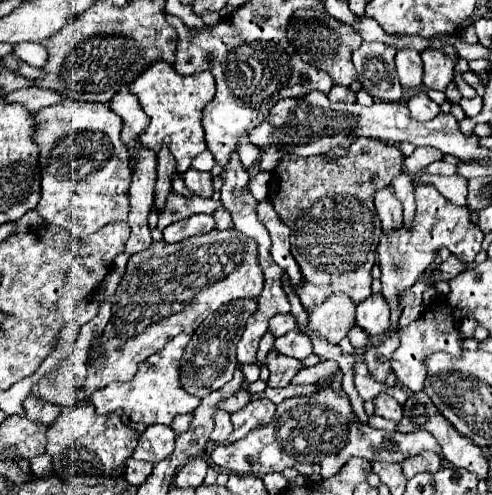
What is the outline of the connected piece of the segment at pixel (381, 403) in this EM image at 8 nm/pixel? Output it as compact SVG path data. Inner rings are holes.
M377 395L377 399L373 399L373 405L375 405L375 415L381 415L395 423L403 415L403 407L391 395Z

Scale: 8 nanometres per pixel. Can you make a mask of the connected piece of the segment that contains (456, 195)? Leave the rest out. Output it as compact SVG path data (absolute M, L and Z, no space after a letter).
M425 173L421 179L419 179L421 185L435 185L437 191L447 197L451 203L455 205L465 205L465 199L467 199L467 179L461 177L461 175L449 175L449 177L441 177L441 175L429 175Z

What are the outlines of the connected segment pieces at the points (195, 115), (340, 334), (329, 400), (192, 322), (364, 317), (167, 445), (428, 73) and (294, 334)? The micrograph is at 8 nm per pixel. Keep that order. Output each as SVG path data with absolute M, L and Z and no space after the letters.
M153 63L153 67L147 67L145 71L141 71L141 75L137 75L137 79L129 85L129 89L137 95L143 111L147 113L149 117L149 125L147 129L143 131L141 135L141 141L145 147L153 149L155 153L165 145L169 147L169 151L173 153L173 157L177 159L177 171L179 175L183 175L183 171L189 169L193 157L197 157L203 149L205 149L205 131L201 131L201 111L203 107L213 99L215 95L215 79L209 71L203 71L203 73L195 73L195 75L187 75L187 77L181 77L173 65L169 63Z
M331 295L325 303L309 309L307 317L305 333L315 331L335 345L347 335L349 327L355 325L355 305L347 295Z
M319 381L319 393L309 395L309 397L291 397L285 399L281 405L277 405L277 417L263 427L257 427L253 431L249 431L243 439L239 439L237 443L231 443L229 449L223 447L223 443L215 445L211 459L215 461L215 465L219 465L223 471L229 473L253 473L253 475L267 475L273 471L283 471L287 467L297 469L299 473L305 475L313 475L319 473L321 477L333 477L341 465L349 459L349 457L363 457L373 461L385 461L385 463L401 463L413 455L419 455L421 451L433 451L437 455L441 455L441 449L437 447L437 441L433 439L433 435L429 435L427 431L415 431L415 433L399 433L399 431L377 431L369 425L359 423L353 413L351 413L351 403L347 399L345 393L335 393L329 387L329 381Z
M235 229L227 231L209 231L201 235L187 237L179 243L187 243L181 249L175 249L173 243L171 253L157 253L153 247L145 249L141 253L131 255L127 261L127 269L119 281L119 287L113 295L113 309L111 319L105 327L105 335L101 339L103 353L107 357L107 363L103 369L89 369L85 379L85 393L91 395L95 389L101 389L109 385L111 381L129 381L137 373L139 361L147 359L149 355L161 351L175 335L179 333L193 333L197 325L201 325L211 313L215 313L223 303L229 303L233 299L247 299L247 297L259 297L263 289L263 273L257 263L257 243L253 239L243 237Z
M373 293L357 305L357 325L373 337L389 331L389 305L381 293Z
M149 425L145 433L139 435L139 443L133 451L133 459L159 463L173 451L177 433L169 425Z
M425 49L421 51L421 59L425 65L423 73L423 85L425 89L435 89L435 91L445 91L447 85L453 81L453 63L443 51L433 51Z
M293 329L293 331L277 337L275 339L275 349L279 353L295 357L295 359L305 359L313 353L311 339L307 339L307 335L303 335L299 329Z

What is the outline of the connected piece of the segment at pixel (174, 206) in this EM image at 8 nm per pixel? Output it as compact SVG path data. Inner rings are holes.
M171 193L169 197L169 203L167 203L167 209L159 215L159 223L157 223L157 229L163 231L167 225L175 223L175 221L181 221L181 219L187 219L195 213L215 213L215 209L221 207L220 200L204 199L201 197L181 197L177 193Z

